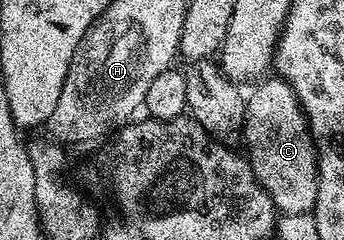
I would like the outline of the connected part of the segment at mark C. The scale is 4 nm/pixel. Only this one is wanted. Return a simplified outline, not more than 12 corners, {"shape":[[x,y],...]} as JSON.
{"shape":[[280,77],[248,92],[253,175],[281,215],[310,214],[317,148]]}

